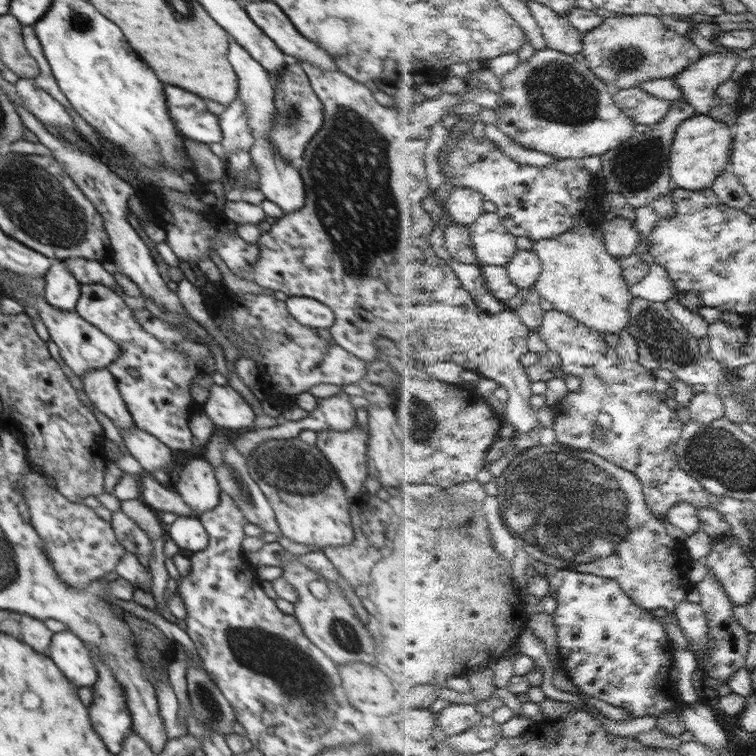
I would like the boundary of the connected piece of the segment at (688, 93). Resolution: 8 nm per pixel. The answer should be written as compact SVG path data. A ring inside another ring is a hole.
M732 50L727 54L705 54L700 62L689 66L677 77L684 91L683 98L690 101L699 114L708 114L721 104L718 88L734 78L738 54L745 50Z

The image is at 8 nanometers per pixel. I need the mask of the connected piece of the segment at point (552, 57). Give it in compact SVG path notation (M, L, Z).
M546 48L538 51L532 60L522 60L514 70L502 76L503 100L497 109L498 127L514 142L530 150L538 150L558 159L604 156L635 136L636 122L618 106L615 92L604 79L592 70L590 64L579 56Z

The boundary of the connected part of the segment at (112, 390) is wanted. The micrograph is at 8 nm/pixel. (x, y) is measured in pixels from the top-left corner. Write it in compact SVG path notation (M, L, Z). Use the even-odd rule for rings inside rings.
M107 367L87 372L82 381L89 400L102 414L110 418L119 431L135 426L134 419L118 392L115 378Z

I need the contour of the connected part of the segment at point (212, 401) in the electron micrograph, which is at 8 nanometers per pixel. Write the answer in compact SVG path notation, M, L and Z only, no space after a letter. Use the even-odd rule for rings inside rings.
M228 384L212 385L208 400L204 401L204 414L216 428L252 429L255 414L247 400Z

